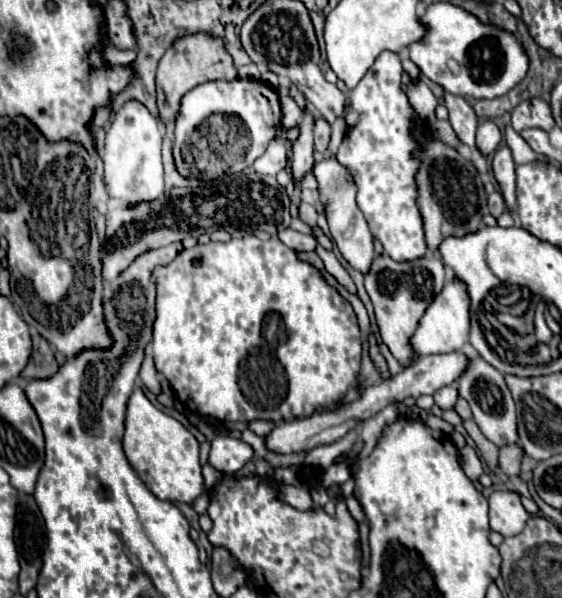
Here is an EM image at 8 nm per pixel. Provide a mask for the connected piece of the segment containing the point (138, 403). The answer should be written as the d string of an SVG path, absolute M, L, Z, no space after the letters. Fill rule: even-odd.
M134 389L134 393L130 395L124 425L126 431L122 447L140 481L158 499L192 503L204 489L204 479L198 463L198 441L194 439L194 435L180 421L156 409L142 393L142 389Z

